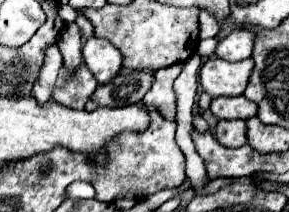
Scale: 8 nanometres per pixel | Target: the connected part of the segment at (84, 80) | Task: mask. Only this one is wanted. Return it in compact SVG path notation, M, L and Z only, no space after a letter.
M80 66L74 72L72 80L66 80L64 84L58 86L58 90L54 90L54 100L58 104L82 110L86 106L86 102L90 100L90 96L94 94L96 86L98 84L96 84L96 78L92 76L92 72L86 66Z

